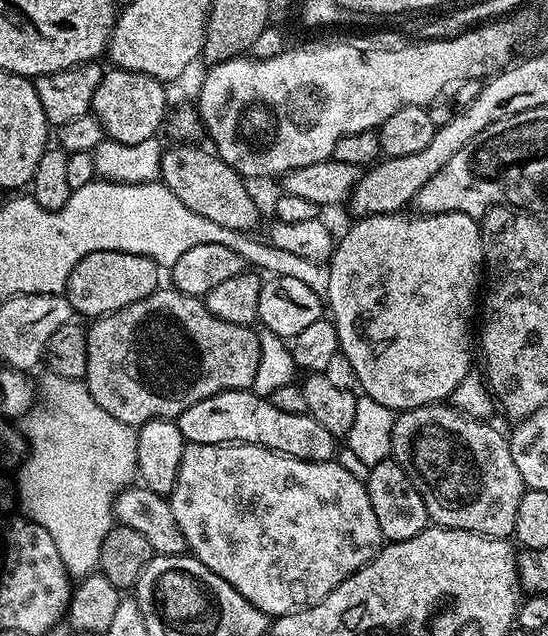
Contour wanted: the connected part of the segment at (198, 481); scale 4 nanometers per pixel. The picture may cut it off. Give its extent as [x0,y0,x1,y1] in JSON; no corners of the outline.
[168,443,383,619]

